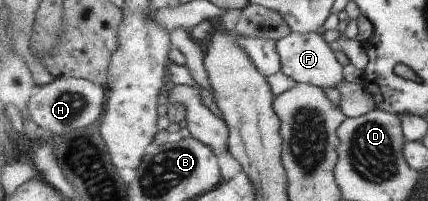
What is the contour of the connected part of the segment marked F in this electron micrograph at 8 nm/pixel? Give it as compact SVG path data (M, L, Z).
M289 34L277 41L277 52L279 52L282 72L299 83L310 83L320 88L337 89L343 84L343 66L337 60L331 43L325 42L321 34Z

